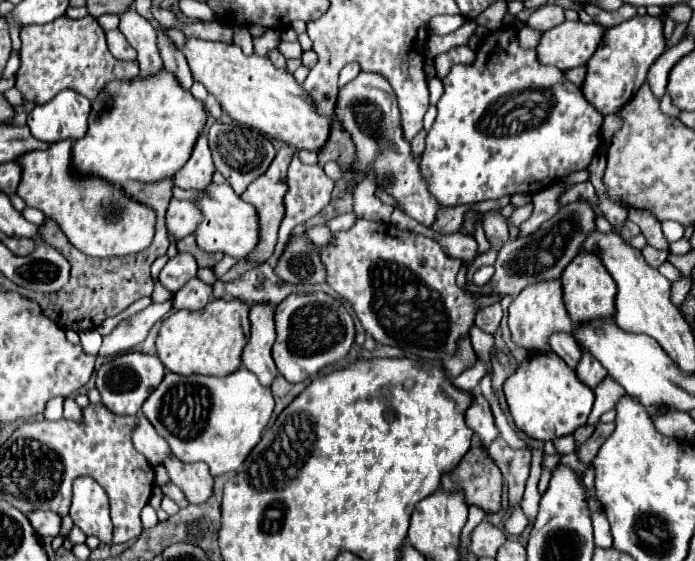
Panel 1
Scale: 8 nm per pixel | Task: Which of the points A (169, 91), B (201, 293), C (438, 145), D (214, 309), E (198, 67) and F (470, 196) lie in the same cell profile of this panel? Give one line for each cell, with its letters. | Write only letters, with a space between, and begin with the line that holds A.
A
B
C F
D
E

